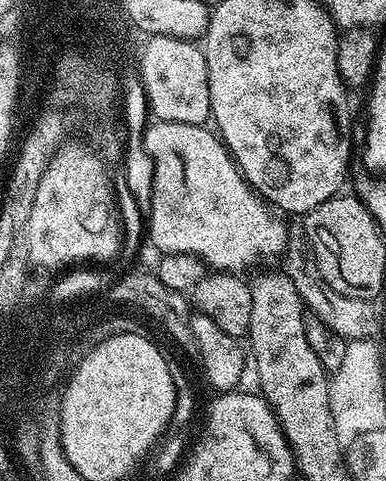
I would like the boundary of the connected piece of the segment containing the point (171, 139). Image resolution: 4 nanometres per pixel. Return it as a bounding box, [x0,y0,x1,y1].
[144,122,289,274]

